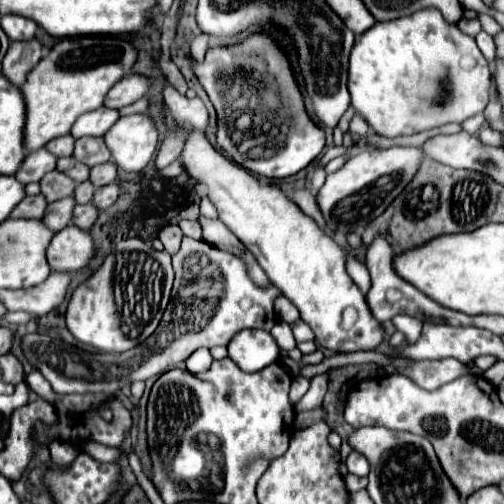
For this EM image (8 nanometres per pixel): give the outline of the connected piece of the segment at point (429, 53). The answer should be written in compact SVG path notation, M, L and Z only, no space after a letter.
M424 8L412 16L374 24L356 40L350 54L348 90L352 96L352 106L366 118L376 134L386 138L418 134L448 122L462 124L484 110L488 102L488 88L490 70L486 58L476 46L476 40L460 32L458 26L444 22L436 8Z

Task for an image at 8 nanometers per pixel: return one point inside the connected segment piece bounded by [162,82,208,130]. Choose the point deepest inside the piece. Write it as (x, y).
(189, 114)

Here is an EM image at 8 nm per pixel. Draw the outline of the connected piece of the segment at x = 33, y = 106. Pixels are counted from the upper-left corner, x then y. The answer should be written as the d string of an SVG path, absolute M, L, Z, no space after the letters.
M82 36L64 38L56 42L48 56L28 72L20 92L26 102L24 124L24 148L34 152L46 146L50 140L70 132L72 122L90 110L102 106L104 96L112 84L116 84L136 62L136 50L118 36Z

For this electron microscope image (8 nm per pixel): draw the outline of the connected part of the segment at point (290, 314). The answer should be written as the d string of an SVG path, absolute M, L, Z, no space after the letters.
M283 295L278 296L278 298L274 300L274 311L281 320L289 324L300 319L298 309L295 306L292 306L292 302Z

